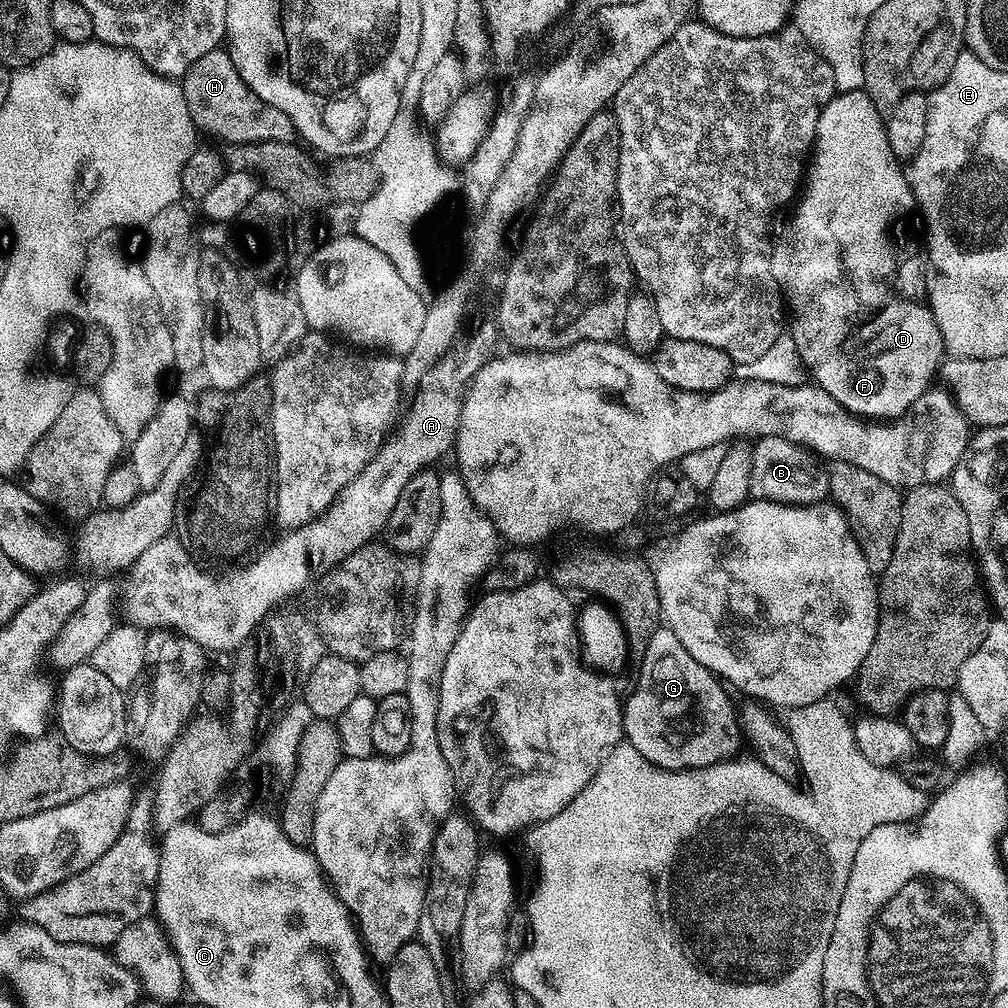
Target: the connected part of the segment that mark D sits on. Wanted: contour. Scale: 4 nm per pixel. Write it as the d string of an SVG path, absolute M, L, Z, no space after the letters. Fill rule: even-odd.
M863 90L859 92L842 92L833 96L830 103L826 104L821 110L820 117L816 123L816 143L810 156L810 163L806 168L806 179L803 181L802 191L794 204L796 213L793 214L792 221L789 222L788 229L784 232L784 237L777 242L776 248L774 244L770 252L772 276L782 289L782 296L786 301L787 311L790 313L790 328L792 324L790 338L794 342L794 346L798 346L798 354L804 364L807 360L824 360L824 346L832 344L836 340L838 330L844 330L844 328L850 328L850 330L858 328L860 330L858 336L866 334L872 340L876 336L876 360L872 362L872 366L882 368L882 372L886 372L886 370L888 372L898 372L898 366L914 366L914 362L930 362L930 360L934 360L934 356L936 356L934 352L938 350L938 340L942 340L942 334L938 330L936 319L933 318L931 309L925 303L898 291L890 291L890 298L888 298L886 296L889 289L886 286L886 274L888 272L886 270L880 272L880 242L882 242L880 234L884 232L884 227L890 223L890 218L906 214L912 207L914 207L912 187L908 185L908 178L901 161L897 160L894 150L890 150L888 125L881 109L877 108L876 103ZM836 312L852 312L852 314L850 314L850 318L842 318L842 320L840 320L840 314L838 314L838 320L836 320Z

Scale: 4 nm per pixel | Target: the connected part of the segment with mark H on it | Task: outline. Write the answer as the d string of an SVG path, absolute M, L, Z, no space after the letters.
M217 50L198 58L198 62L194 62L184 73L182 87L190 118L201 133L209 132L228 144L249 146L264 142L286 143L297 139L294 122L290 122L290 118L286 118L278 106L262 102L262 98L258 98L258 94L246 86L227 51Z

